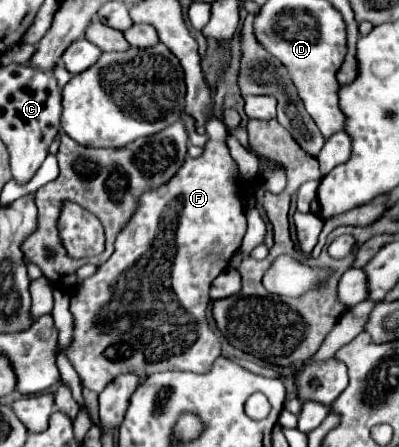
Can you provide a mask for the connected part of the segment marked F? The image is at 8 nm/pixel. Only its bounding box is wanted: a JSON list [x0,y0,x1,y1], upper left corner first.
[59,115,247,391]

